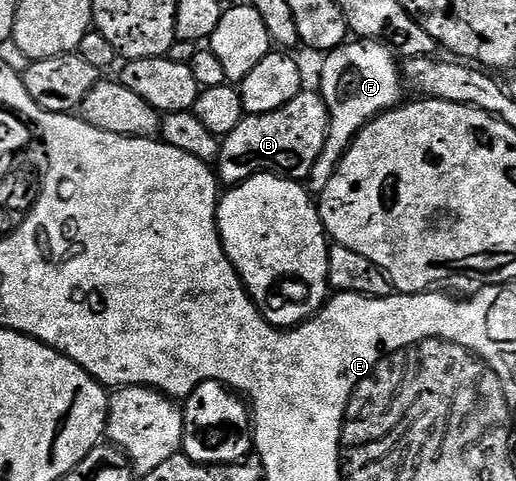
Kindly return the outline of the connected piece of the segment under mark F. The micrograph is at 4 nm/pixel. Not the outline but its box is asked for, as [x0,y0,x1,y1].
[307,40,403,192]

